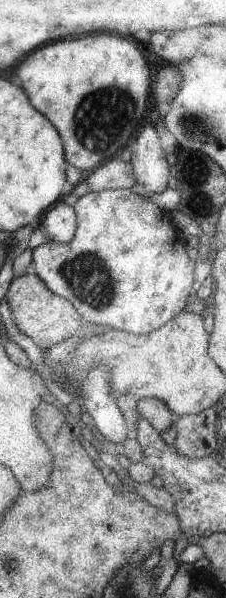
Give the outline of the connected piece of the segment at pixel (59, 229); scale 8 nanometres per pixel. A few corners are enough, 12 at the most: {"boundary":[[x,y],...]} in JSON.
{"boundary":[[59,203],[39,221],[48,240],[69,243],[76,231],[73,207]]}

